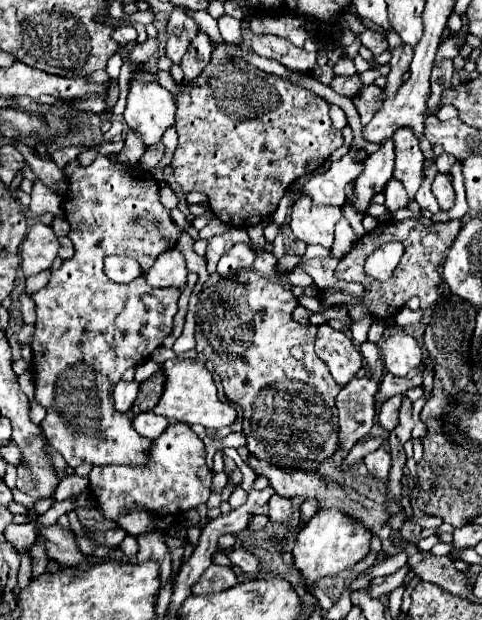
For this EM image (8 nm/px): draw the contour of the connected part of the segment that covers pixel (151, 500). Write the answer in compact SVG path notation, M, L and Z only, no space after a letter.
M171 422L165 432L151 444L149 452L149 462L145 468L139 466L93 466L89 474L89 488L91 494L99 500L99 510L105 518L115 520L123 514L125 508L131 506L141 506L153 514L167 516L167 514L181 514L189 508L197 508L199 504L205 504L209 494L211 494L211 478L213 474L209 472L205 464L205 446L197 438L197 434L183 422Z

